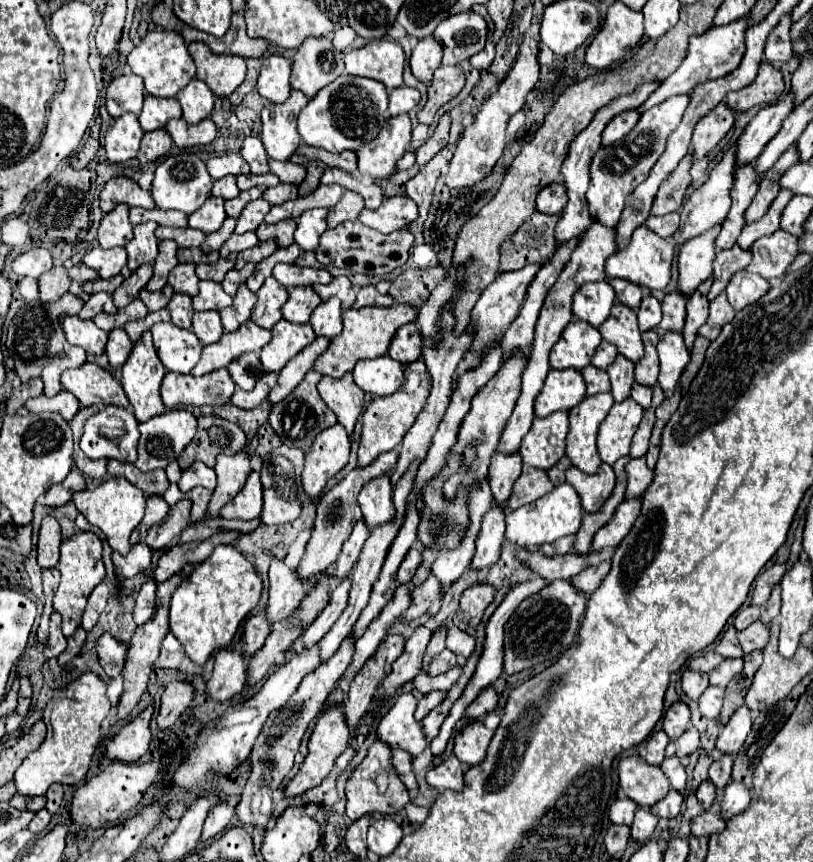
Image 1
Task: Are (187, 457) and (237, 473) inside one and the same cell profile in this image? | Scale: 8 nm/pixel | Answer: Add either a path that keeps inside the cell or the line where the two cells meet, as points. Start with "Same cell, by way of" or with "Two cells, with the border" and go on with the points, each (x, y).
Two cells, with the border (214, 468), (216, 458), (220, 454), (234, 455), (238, 454), (239, 451), (243, 450)

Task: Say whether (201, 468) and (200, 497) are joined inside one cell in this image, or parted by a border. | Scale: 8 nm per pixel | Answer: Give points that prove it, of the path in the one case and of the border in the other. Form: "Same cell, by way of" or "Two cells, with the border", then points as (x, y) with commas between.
Two cells, with the border (187, 494), (189, 491), (191, 491), (191, 489), (193, 489), (193, 487), (198, 486), (206, 487), (207, 489), (212, 490)

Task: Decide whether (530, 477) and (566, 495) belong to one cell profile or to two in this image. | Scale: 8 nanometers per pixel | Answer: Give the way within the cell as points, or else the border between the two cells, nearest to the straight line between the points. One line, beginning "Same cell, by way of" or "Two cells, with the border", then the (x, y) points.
Two cells, with the border (507, 512), (534, 503), (543, 495), (550, 493), (554, 486)

